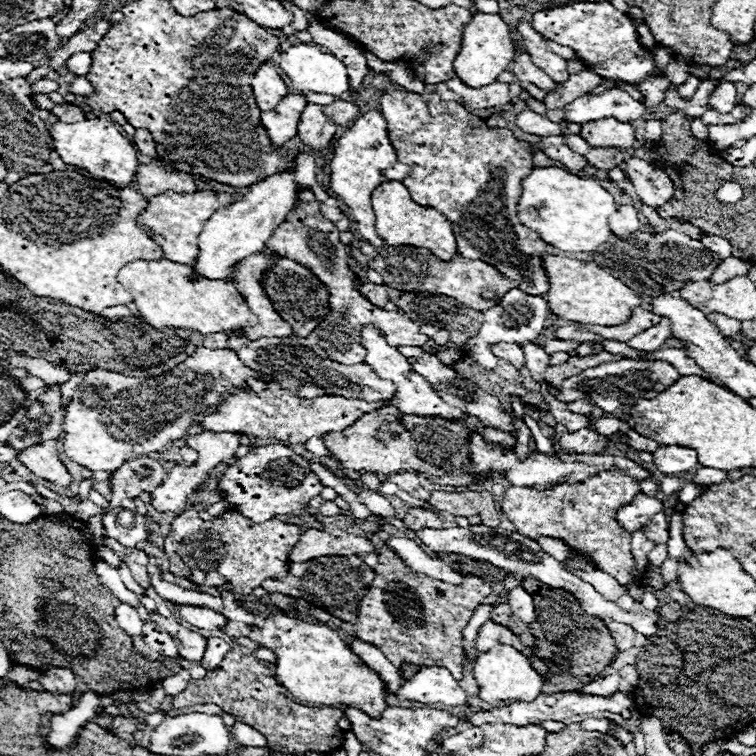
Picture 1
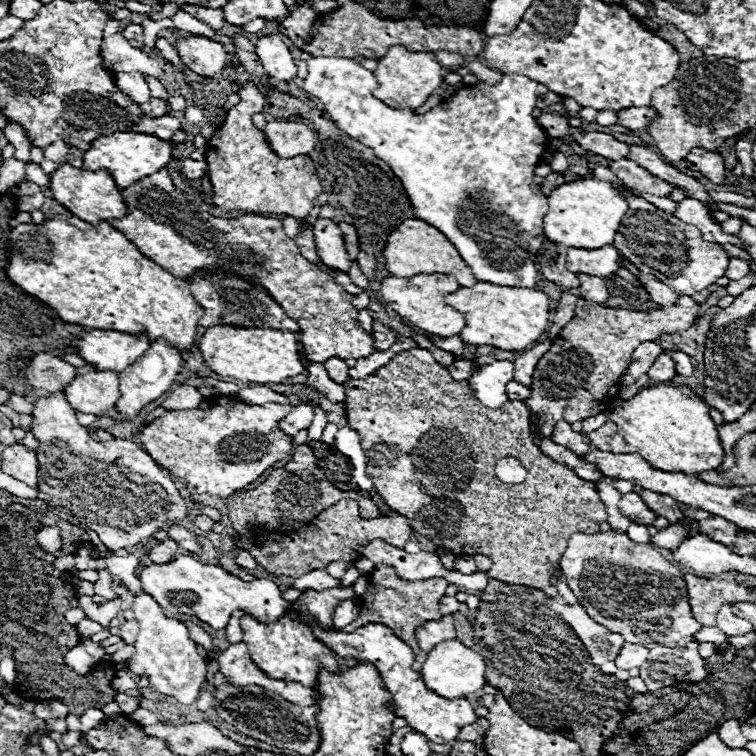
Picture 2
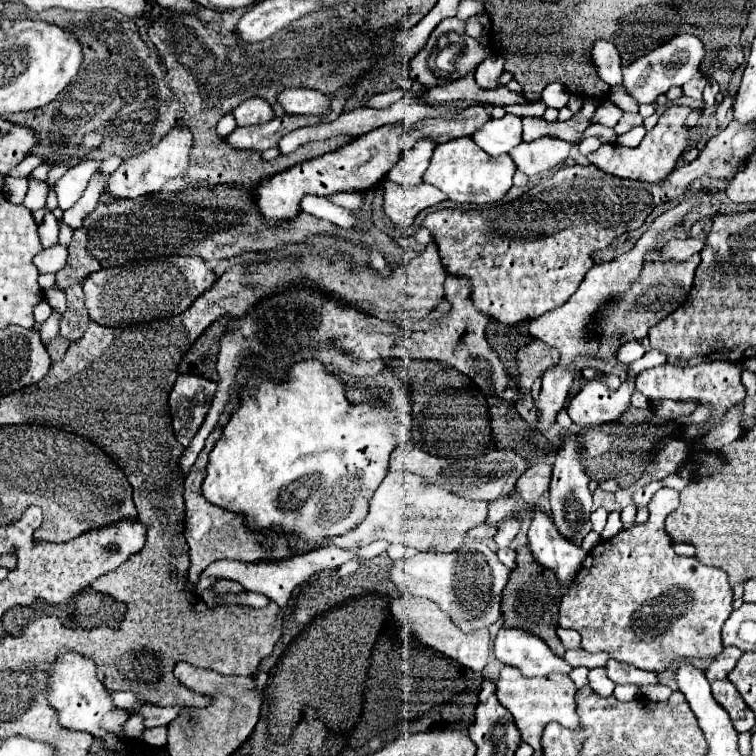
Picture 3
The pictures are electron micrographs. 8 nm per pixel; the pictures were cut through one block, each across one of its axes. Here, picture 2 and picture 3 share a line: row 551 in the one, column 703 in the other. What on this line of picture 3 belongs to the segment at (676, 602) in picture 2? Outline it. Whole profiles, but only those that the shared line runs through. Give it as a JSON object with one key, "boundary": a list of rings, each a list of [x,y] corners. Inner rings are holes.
{"boundary":[[[660,488],[654,496],[654,510],[646,524],[634,524],[620,530],[612,540],[596,544],[584,558],[572,586],[560,602],[558,626],[576,630],[582,636],[582,648],[586,652],[608,652],[610,658],[618,662],[650,672],[660,672],[682,658],[708,660],[722,652],[720,630],[732,612],[732,588],[722,570],[674,554],[672,542],[664,530],[664,520],[676,508],[678,492]]]}

